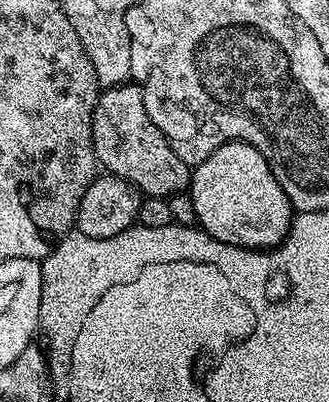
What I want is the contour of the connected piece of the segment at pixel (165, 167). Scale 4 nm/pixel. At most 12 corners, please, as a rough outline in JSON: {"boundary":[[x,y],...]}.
{"boundary":[[128,82],[100,91],[95,158],[144,197],[191,186],[169,146]]}

